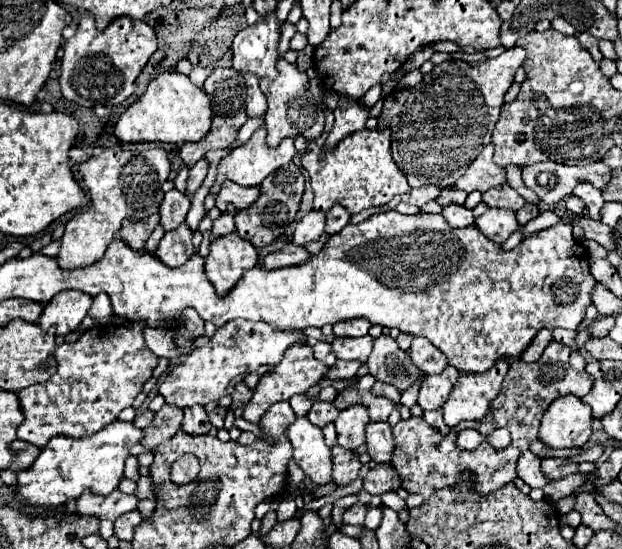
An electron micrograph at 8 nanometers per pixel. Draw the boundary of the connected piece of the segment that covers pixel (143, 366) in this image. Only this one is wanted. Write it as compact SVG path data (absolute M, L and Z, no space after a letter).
M128 321L124 325L98 323L78 341L60 345L54 351L58 363L56 375L52 375L48 383L18 391L20 409L24 413L18 439L42 449L56 435L80 439L116 421L118 413L132 405L158 365L158 357L144 343L144 327L146 321Z

